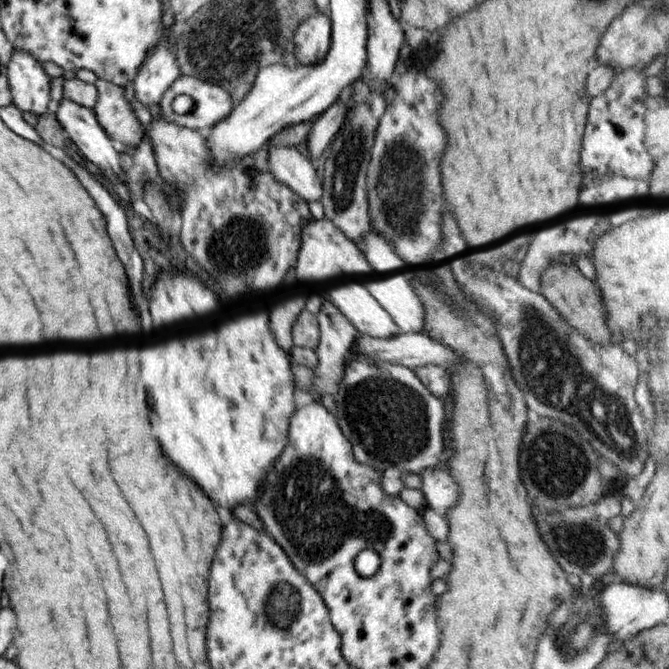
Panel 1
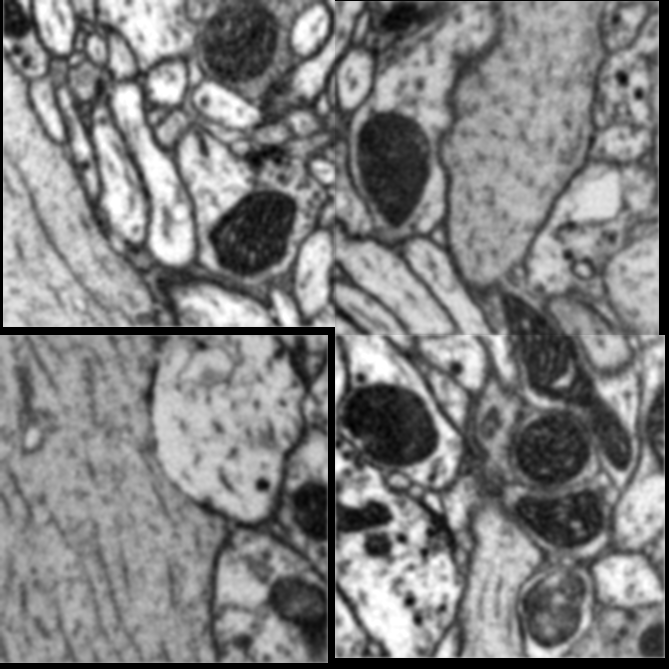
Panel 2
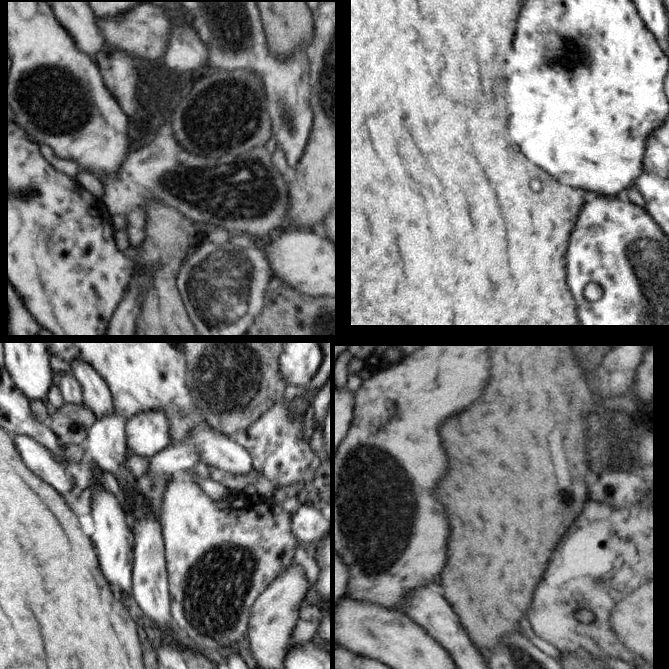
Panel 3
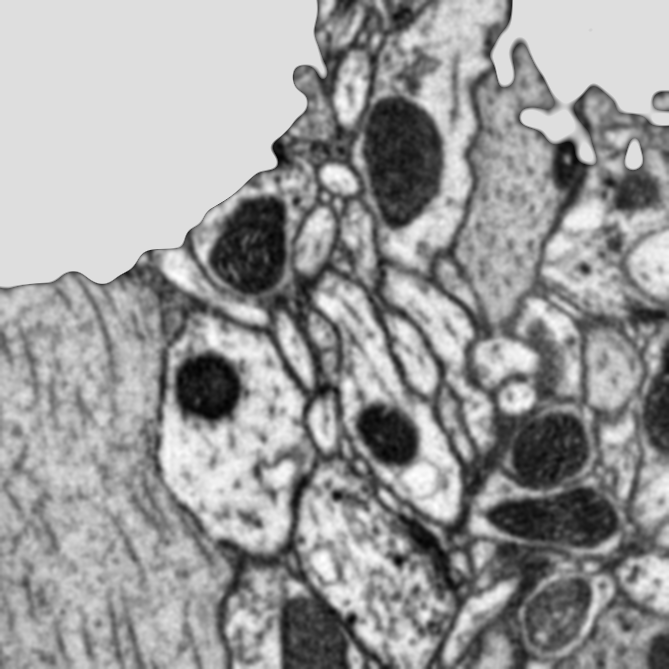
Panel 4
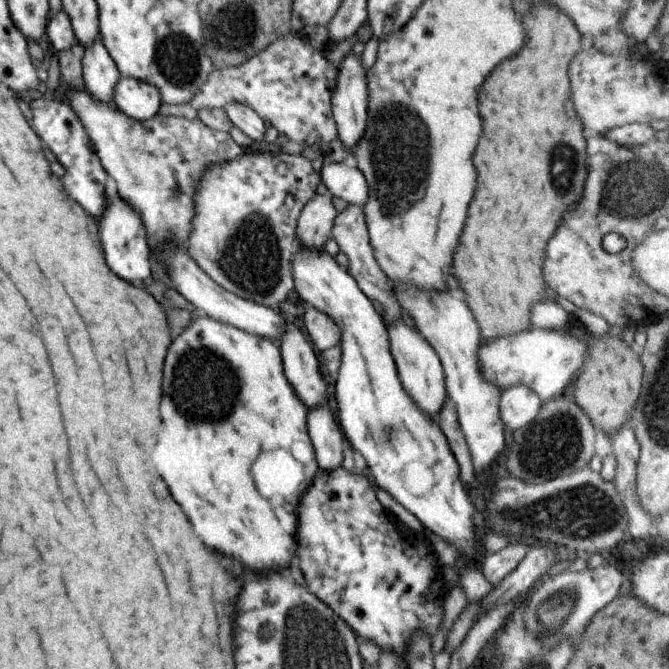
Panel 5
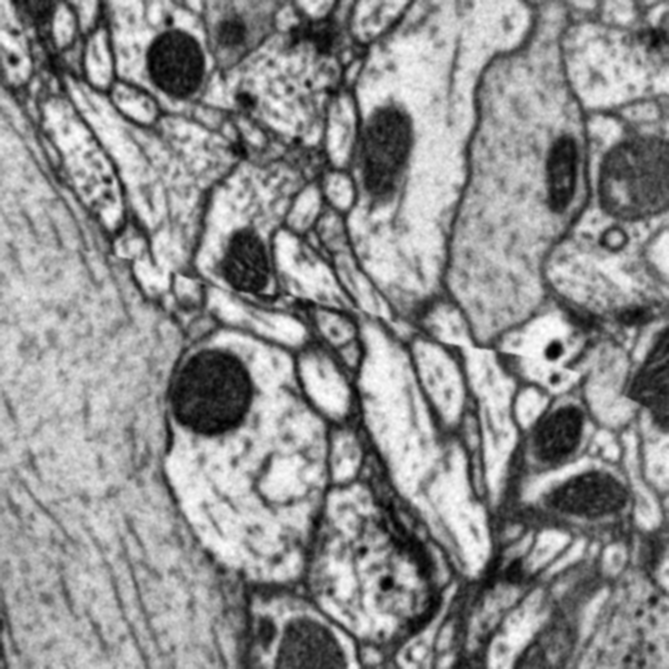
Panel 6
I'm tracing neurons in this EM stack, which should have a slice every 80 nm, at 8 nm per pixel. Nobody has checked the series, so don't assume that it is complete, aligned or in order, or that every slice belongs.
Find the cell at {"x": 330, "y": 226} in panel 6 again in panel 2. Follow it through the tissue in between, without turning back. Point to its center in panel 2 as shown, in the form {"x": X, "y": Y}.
{"x": 343, "y": 202}

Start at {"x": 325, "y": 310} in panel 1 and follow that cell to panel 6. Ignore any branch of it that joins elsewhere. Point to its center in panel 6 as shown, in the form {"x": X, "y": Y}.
{"x": 347, "y": 455}

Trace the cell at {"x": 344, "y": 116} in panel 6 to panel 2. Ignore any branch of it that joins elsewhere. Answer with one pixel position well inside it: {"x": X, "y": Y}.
{"x": 354, "y": 74}

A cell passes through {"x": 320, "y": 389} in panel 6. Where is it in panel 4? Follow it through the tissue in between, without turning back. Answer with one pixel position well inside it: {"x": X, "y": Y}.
{"x": 300, "y": 358}

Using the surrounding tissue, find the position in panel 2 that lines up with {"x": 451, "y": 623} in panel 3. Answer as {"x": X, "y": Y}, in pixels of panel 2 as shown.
{"x": 448, "y": 278}

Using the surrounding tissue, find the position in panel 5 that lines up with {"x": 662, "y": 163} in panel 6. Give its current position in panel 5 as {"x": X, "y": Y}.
{"x": 657, "y": 174}

